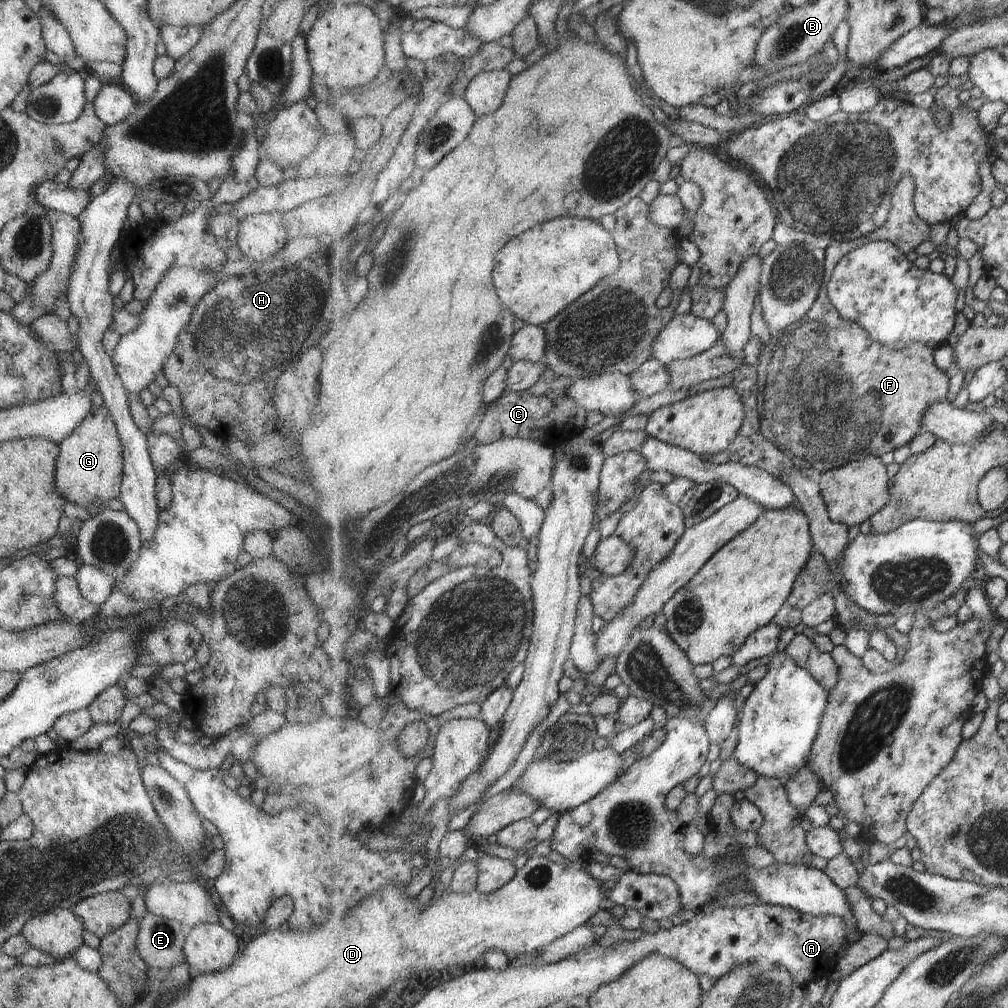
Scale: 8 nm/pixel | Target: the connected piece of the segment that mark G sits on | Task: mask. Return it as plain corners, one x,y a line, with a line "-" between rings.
103,406
89,407
86,415
79,421
75,430
63,439
58,446
58,457
54,471
55,492
60,494
65,501
72,502
82,508
87,504
94,503
95,498
102,501
101,507
105,505
103,500
110,500
118,496
120,491
120,482
122,479
122,446
109,410

